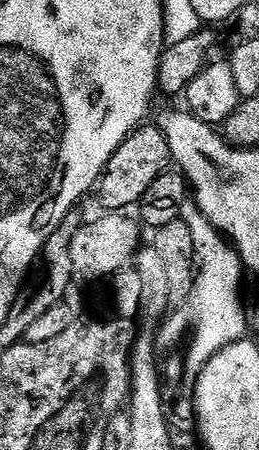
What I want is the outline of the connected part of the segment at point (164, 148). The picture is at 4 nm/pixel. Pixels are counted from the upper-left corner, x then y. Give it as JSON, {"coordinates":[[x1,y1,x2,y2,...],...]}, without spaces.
{"coordinates":[[142,125,137,130,130,133,130,135,123,140,119,145,119,149,115,149,115,153,109,159,108,165,99,180,99,191,101,187,101,203,105,206,104,210,109,213,121,213,126,209,125,207,136,208,141,202,143,193,147,193,147,189,151,189,151,185,163,172,170,170,173,163,173,154,167,145,167,137,161,131,160,126]]}

